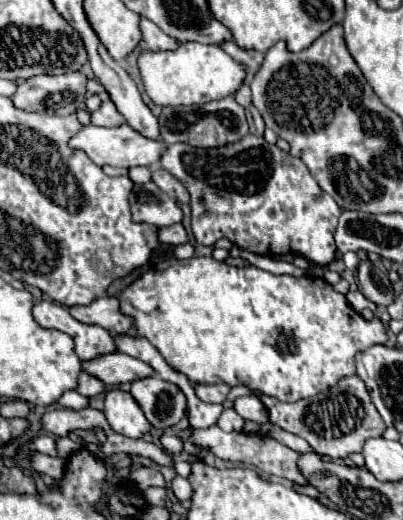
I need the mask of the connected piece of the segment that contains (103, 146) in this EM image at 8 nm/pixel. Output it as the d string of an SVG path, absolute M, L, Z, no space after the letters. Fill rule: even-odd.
M121 124L117 128L99 128L99 126L83 126L71 140L69 148L73 150L83 150L97 166L123 166L123 168L133 168L133 166L151 166L159 162L165 144L161 140L149 140L143 138L139 132L135 132L129 124Z

